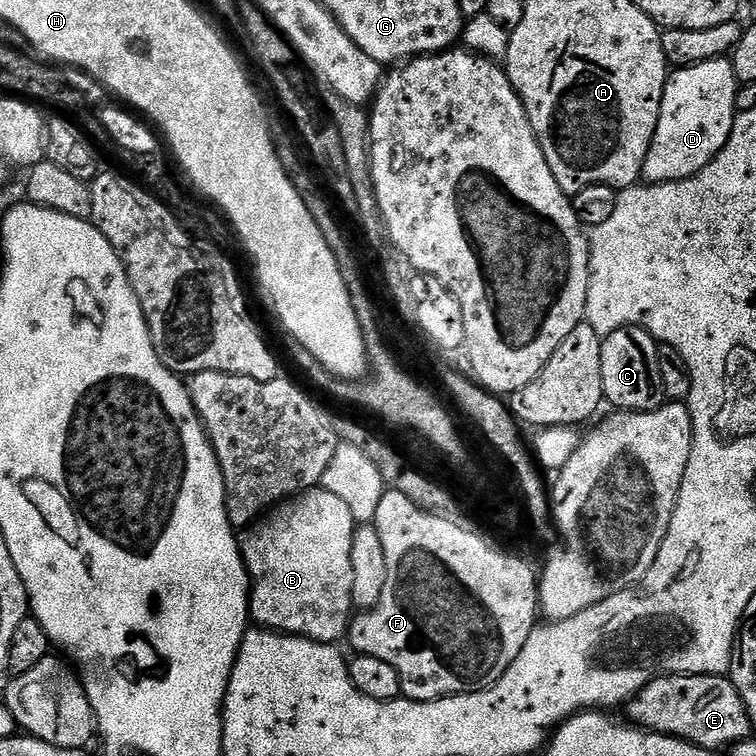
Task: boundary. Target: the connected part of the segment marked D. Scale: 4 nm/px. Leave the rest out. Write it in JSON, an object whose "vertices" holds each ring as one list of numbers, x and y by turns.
{"vertices":[[731,59,698,62,671,73,662,94,662,110,650,154,646,154,643,179,650,184,678,182,698,174,726,146,736,121,738,81]]}

